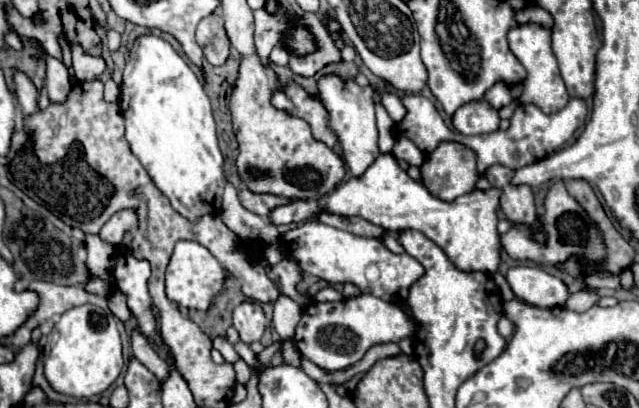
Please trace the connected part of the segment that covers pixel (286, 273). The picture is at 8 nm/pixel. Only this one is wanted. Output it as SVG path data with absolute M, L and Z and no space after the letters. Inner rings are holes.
M284 257L278 265L272 265L266 269L268 275L280 275L280 293L294 299L300 307L308 305L308 297L302 297L298 291L296 291L296 283L300 281L300 267L294 259L288 259Z

